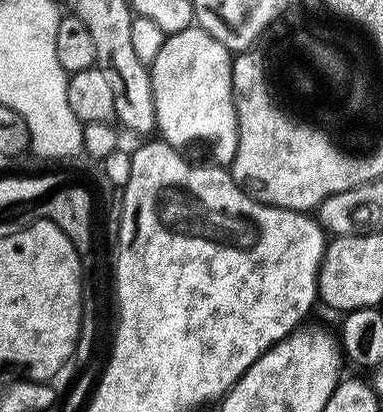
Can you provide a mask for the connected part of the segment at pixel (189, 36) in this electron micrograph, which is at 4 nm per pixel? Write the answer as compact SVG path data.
M191 27L167 36L164 47L160 47L160 55L156 55L149 70L154 96L154 120L157 132L162 132L159 133L161 140L179 151L185 150L185 145L203 145L214 156L215 166L233 165L238 146L238 116L234 110L231 50L212 39L212 35L203 29Z

